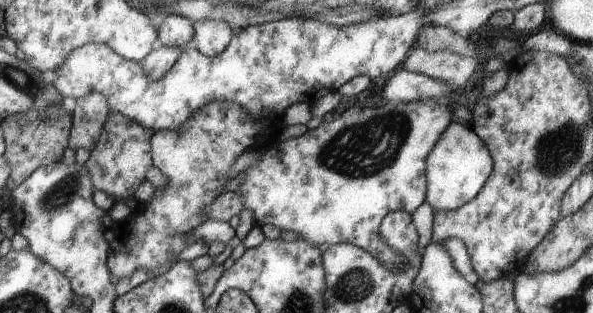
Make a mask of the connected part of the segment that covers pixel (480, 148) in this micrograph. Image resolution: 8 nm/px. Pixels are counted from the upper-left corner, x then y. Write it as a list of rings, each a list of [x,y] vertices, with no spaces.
[[[452,123],[427,157],[425,176],[428,202],[435,210],[457,210],[477,197],[493,173],[493,156],[484,140],[472,127]]]

